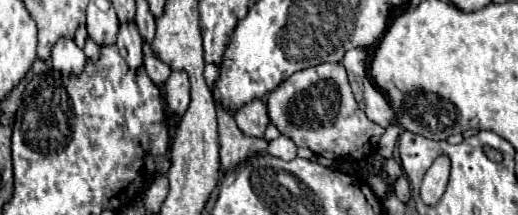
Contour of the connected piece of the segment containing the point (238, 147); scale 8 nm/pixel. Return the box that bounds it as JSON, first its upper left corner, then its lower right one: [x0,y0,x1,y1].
[215,101,269,169]

